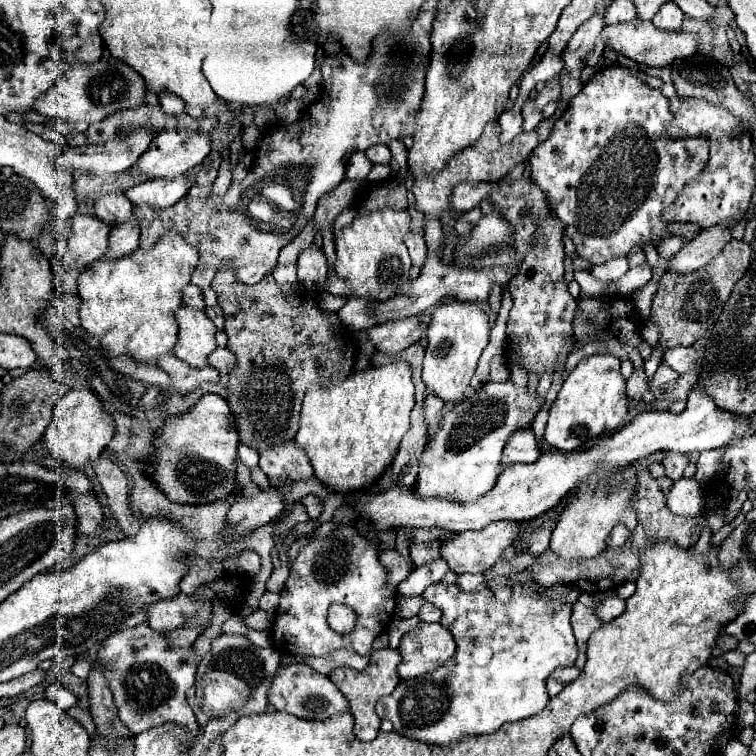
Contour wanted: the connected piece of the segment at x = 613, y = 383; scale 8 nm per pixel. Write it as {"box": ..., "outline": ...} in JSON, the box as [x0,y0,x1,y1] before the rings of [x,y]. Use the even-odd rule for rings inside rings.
{"box":[544,354,628,452],"outline":[[[592,354],[578,362],[578,366],[564,380],[550,412],[544,440],[560,450],[572,452],[586,442],[616,430],[628,412],[626,380],[620,374],[620,360],[612,354]]]}

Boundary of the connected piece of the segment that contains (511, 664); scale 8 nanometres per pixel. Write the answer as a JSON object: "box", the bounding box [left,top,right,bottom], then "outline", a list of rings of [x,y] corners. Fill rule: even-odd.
{"box":[376,582,578,746],"outline":[[[446,582],[432,584],[422,596],[426,602],[432,602],[442,610],[444,616],[440,624],[452,632],[458,648],[452,662],[448,660],[432,674],[402,680],[392,694],[378,700],[376,714],[390,720],[394,724],[394,732],[432,746],[452,746],[458,744],[464,736],[492,734],[504,722],[524,720],[534,714],[540,714],[546,708],[550,700],[546,692],[548,674],[558,666],[572,666],[578,654],[576,640],[570,628],[572,606],[546,604],[546,600],[530,596],[526,588],[514,588],[510,602],[504,604],[496,600],[488,588],[468,594],[462,592],[456,584],[448,586]]]}

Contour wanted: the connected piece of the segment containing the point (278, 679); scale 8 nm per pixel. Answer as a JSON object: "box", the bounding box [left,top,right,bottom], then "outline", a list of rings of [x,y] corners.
{"box":[268,662,348,720],"outline":[[[304,662],[298,664],[290,664],[290,666],[282,666],[278,668],[270,692],[268,692],[268,702],[282,712],[294,714],[298,718],[306,718],[306,720],[326,720],[334,714],[346,712],[348,710],[348,700],[344,698],[344,694],[332,684],[332,680],[320,672],[316,672],[314,668],[310,668]]]}

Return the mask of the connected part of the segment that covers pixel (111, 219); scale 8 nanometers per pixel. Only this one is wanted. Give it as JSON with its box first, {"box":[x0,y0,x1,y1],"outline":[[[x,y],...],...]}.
{"box":[94,192,132,226],"outline":[[[122,192],[100,196],[94,204],[94,210],[96,210],[96,216],[108,226],[118,226],[132,216],[132,204],[130,200],[126,200]]]}

